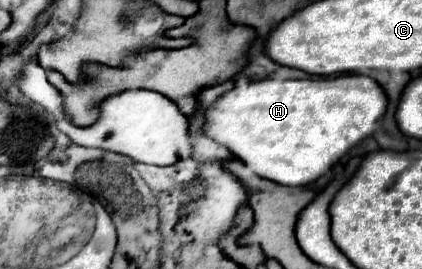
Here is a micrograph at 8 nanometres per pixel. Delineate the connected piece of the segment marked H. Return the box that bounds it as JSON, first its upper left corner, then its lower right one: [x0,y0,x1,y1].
[205,75,387,187]

